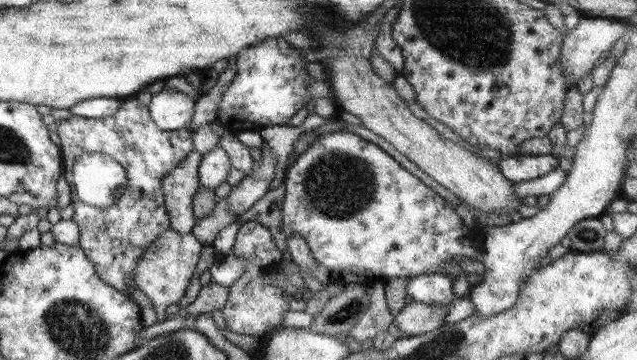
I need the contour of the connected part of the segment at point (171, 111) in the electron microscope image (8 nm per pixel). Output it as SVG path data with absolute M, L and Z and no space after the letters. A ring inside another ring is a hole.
M168 88L152 96L148 110L150 118L163 131L188 129L195 103L192 97Z

